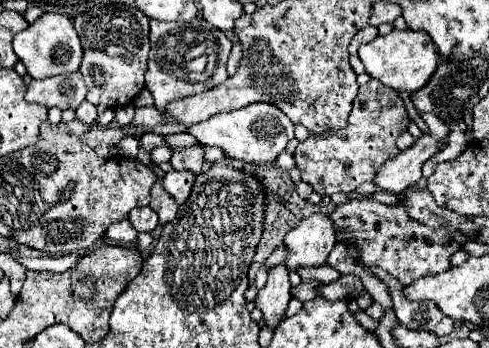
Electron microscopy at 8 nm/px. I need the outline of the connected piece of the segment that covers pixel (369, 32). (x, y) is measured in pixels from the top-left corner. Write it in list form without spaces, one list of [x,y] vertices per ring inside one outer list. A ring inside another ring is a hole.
[[[366,26],[364,30],[360,30],[360,32],[352,38],[352,42],[350,42],[350,46],[348,46],[348,52],[350,52],[350,54],[356,54],[362,44],[372,42],[376,36],[378,36],[378,28],[376,28],[376,26]]]

